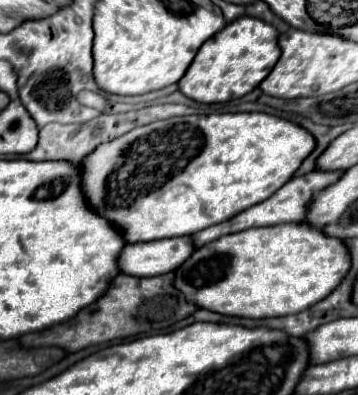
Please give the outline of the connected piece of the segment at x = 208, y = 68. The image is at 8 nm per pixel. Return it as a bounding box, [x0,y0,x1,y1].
[178,16,280,104]

